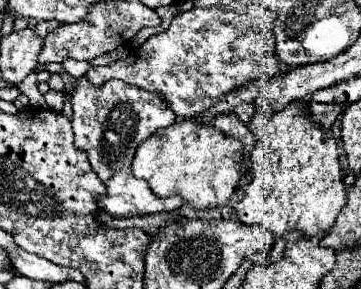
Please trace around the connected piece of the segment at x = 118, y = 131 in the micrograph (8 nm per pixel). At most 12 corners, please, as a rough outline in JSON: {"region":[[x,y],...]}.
{"region":[[126,82],[72,94],[74,146],[106,186],[114,218],[172,212],[132,158],[176,122],[158,94]]}

